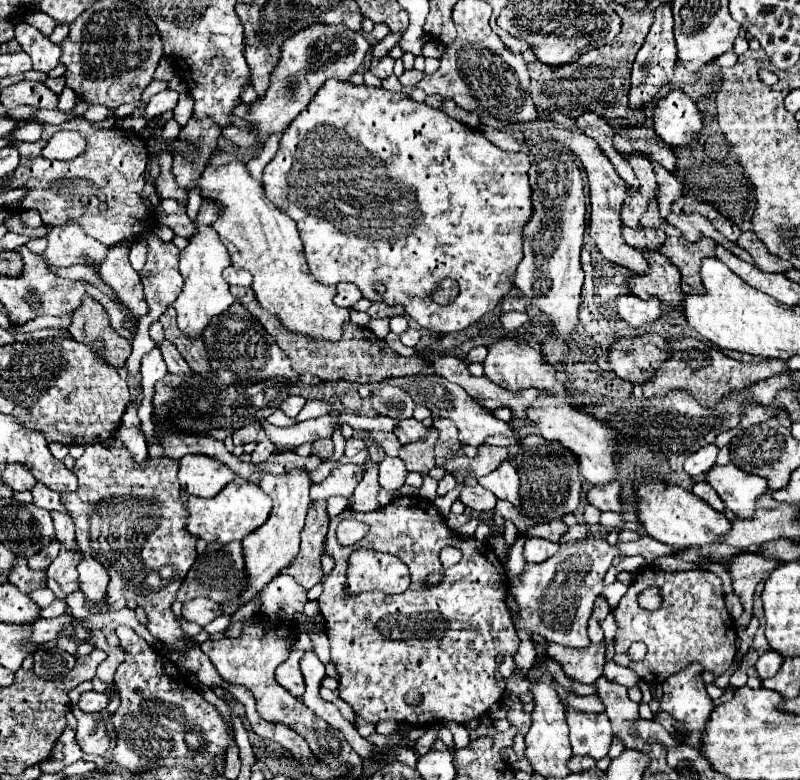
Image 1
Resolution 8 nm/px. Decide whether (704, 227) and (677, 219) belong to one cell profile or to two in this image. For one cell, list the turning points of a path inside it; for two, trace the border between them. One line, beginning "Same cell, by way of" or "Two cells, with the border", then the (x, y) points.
Same cell, by way of (691, 219)

